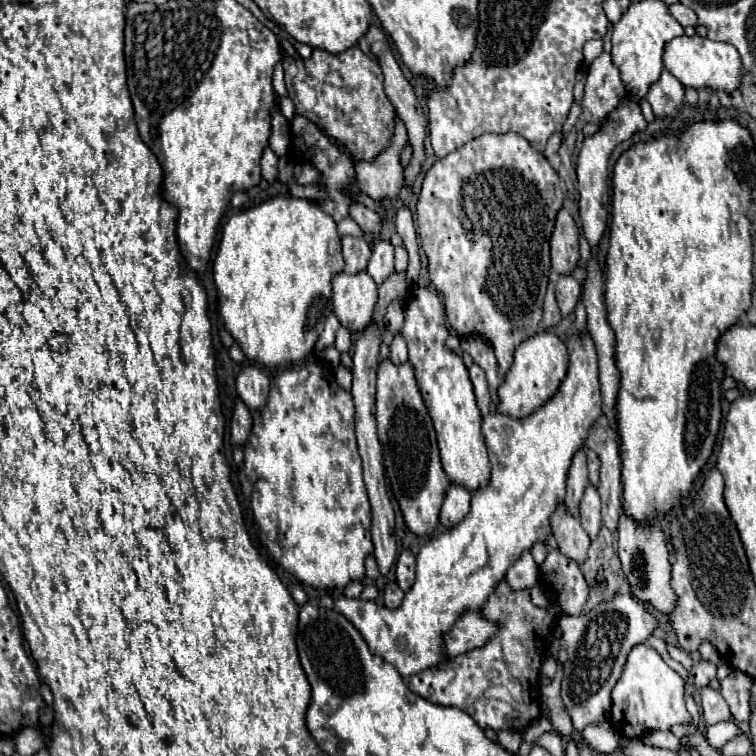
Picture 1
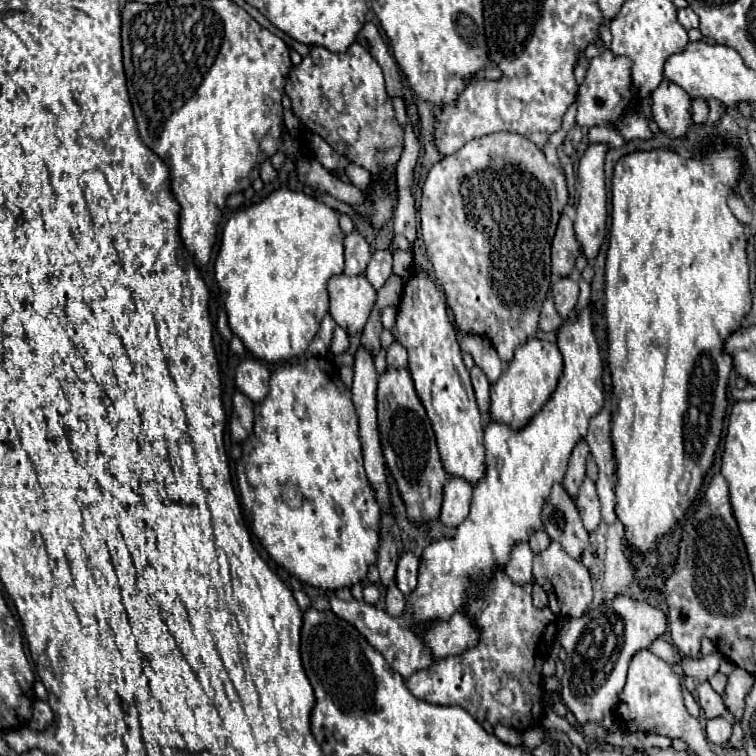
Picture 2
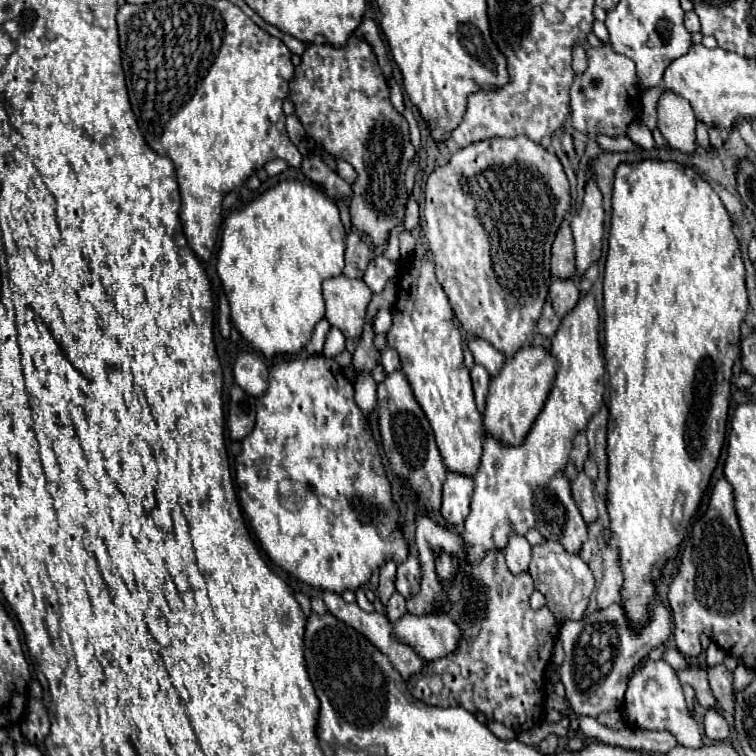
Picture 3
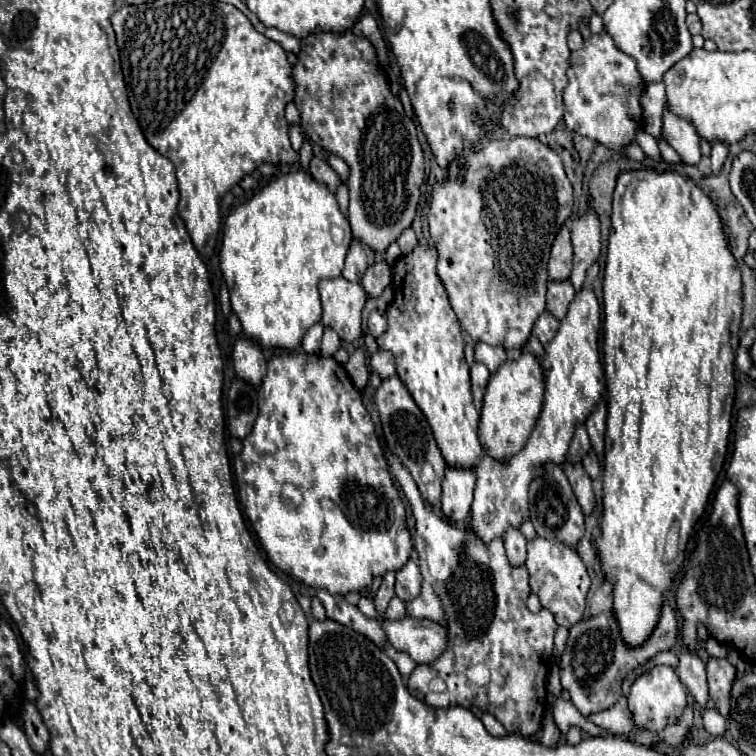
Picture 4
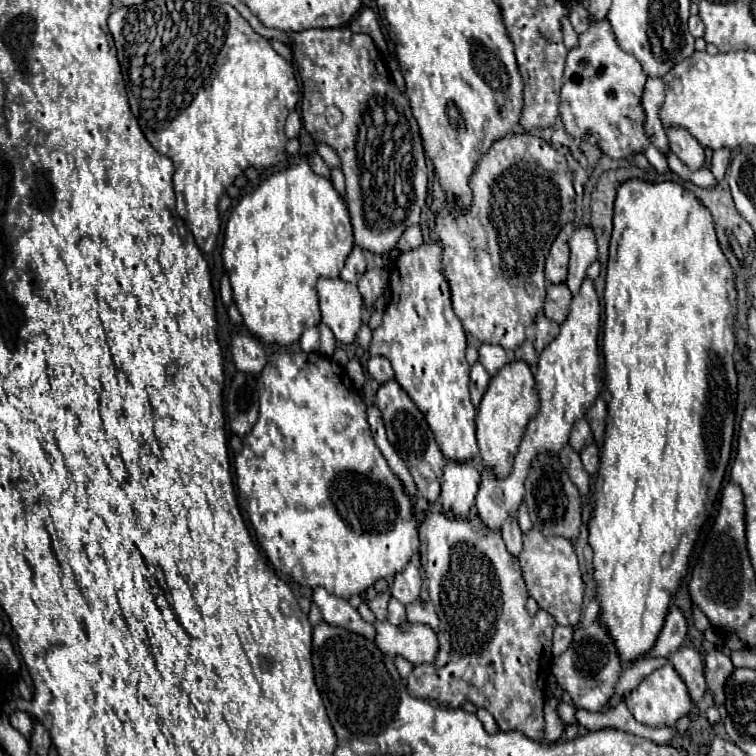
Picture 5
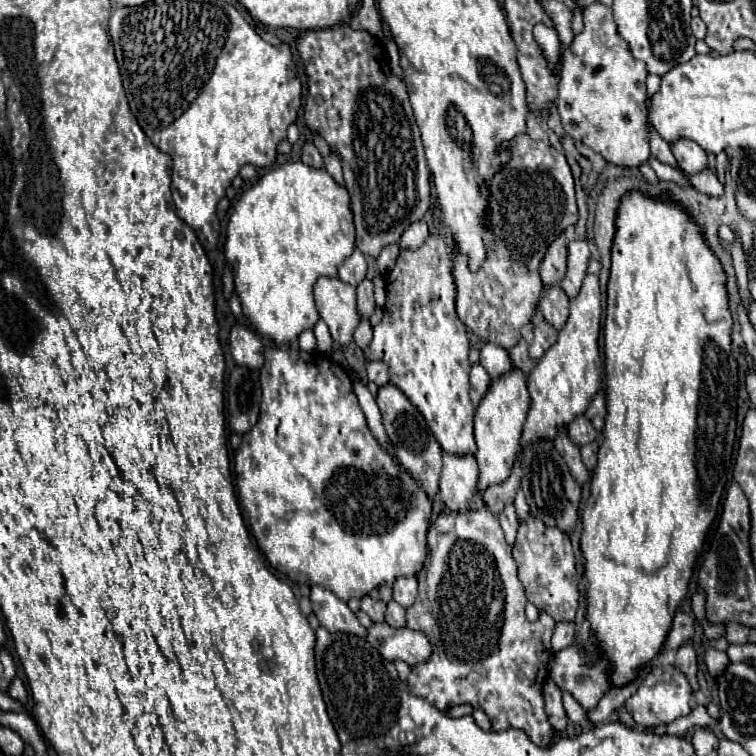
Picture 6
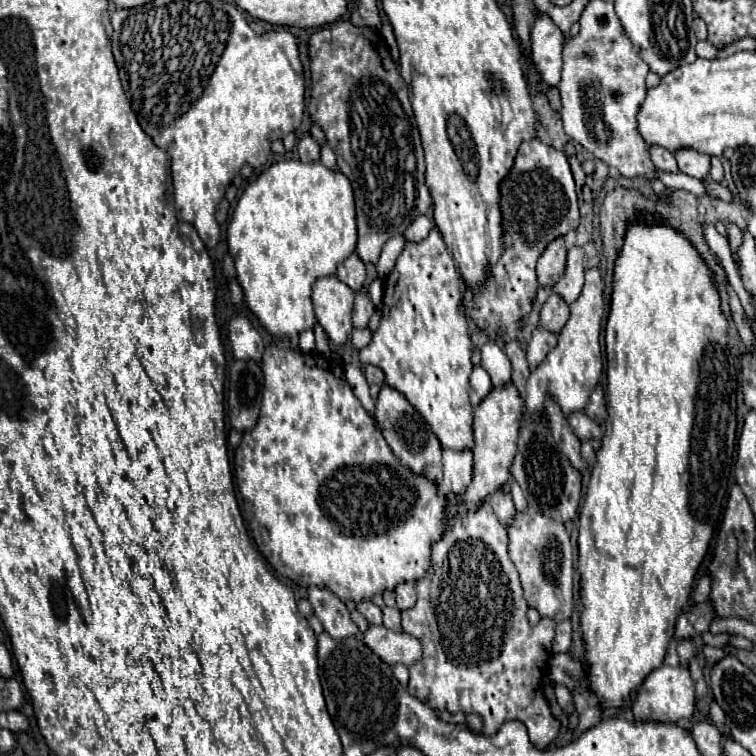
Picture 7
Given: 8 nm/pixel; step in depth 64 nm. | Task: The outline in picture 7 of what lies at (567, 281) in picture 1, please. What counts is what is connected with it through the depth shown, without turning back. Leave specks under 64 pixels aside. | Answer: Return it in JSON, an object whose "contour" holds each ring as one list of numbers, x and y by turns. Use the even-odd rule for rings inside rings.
{"contour":[[552,292,540,310,540,324,550,332,558,334,564,328,568,316,570,316,568,304,556,292]]}

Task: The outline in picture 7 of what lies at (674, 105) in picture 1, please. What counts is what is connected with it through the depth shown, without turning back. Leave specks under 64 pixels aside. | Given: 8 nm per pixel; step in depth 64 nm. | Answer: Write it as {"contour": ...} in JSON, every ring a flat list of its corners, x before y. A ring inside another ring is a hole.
{"contour":[[680,148,676,150,676,160,678,160,678,168,692,176,692,178,706,178,708,172,710,172,710,156,698,152,698,150,692,150,692,148]]}

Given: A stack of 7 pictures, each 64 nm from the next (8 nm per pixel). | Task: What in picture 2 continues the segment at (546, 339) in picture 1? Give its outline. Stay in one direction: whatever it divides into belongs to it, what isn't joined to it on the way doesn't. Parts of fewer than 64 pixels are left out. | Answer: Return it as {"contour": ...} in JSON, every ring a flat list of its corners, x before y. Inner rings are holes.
{"contour":[[532,338,524,342,520,348,516,348,514,360,502,372,498,382,494,382,490,388,490,396,492,396,490,418,496,422,506,422,514,428,522,428,552,396,558,378,562,376,562,368,564,362,556,342,548,342,540,338]]}

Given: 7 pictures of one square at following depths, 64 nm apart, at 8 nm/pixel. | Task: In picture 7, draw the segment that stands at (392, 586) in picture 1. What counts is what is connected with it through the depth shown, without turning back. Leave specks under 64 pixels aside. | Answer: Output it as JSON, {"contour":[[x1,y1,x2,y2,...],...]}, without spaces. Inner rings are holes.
{"contour":[[388,606,384,608,384,626,394,630,394,632,402,630,402,626,400,626,400,610,398,608,388,608]]}

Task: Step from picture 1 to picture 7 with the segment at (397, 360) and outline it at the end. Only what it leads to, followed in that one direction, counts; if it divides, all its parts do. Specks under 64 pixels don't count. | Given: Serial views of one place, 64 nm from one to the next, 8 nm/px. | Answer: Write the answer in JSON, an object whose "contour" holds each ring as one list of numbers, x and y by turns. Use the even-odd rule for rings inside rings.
{"contour":[[368,364,366,366,366,372,364,372,368,384,376,384,376,386,384,386,384,372,378,368,378,366,372,366]]}

